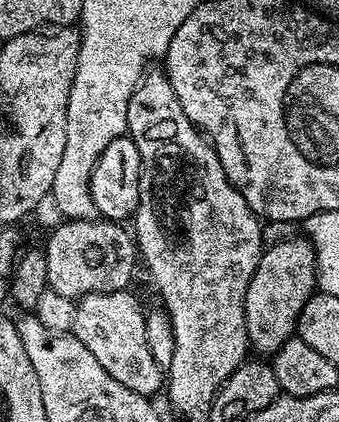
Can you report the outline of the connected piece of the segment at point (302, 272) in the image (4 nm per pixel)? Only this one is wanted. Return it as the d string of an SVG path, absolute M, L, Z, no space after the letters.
M308 236L289 237L286 241L277 241L266 248L261 254L259 263L255 267L255 275L251 275L251 283L247 287L245 296L245 322L247 323L247 339L249 348L257 355L272 355L287 343L287 339L294 336L297 320L307 303L317 289L317 260L315 251Z

